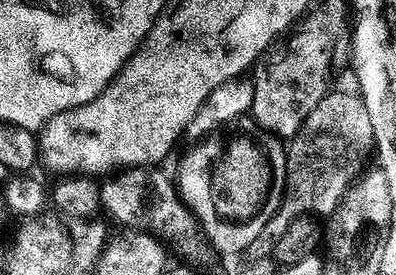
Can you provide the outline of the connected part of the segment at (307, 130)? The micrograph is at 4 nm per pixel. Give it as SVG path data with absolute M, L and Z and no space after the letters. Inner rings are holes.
M330 90L323 101L307 113L301 128L288 140L283 186L267 225L263 225L263 229L259 229L259 237L251 241L248 254L253 259L272 256L273 246L293 222L313 217L311 215L332 215L343 201L345 192L366 170L365 162L368 159L370 162L375 151L371 120L367 117L367 105L363 105L360 94L350 91Z

